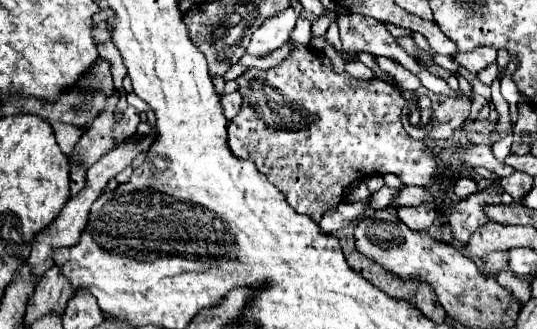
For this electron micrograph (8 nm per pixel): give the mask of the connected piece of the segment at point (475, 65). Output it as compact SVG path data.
M478 47L478 49L474 49L474 51L470 51L470 53L462 53L462 55L458 55L454 61L458 63L458 65L462 65L466 71L470 71L470 73L478 73L478 71L482 71L482 69L486 69L490 63L494 63L496 61L496 49L494 47Z

